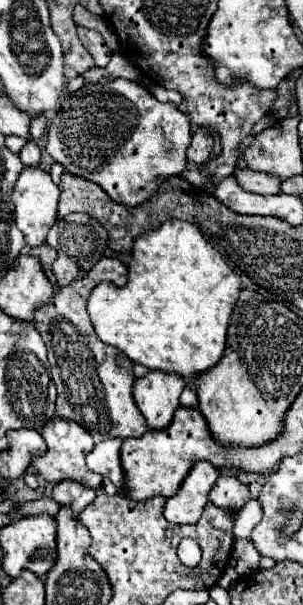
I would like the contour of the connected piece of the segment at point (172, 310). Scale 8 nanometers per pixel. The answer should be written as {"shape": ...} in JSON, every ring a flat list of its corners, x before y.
{"shape":[[168,220,158,230,148,232,134,242,126,286,118,288,110,282,102,282,92,290,88,298,88,314,96,336,104,344,118,348,132,362,142,364,148,370,170,372,192,380,220,362,226,348,226,332,230,326,232,308,240,290,240,276,226,264,220,252,204,240,200,230,182,220]]}

